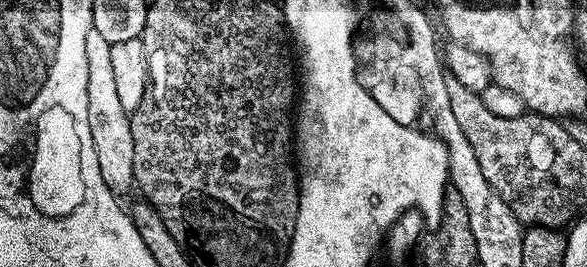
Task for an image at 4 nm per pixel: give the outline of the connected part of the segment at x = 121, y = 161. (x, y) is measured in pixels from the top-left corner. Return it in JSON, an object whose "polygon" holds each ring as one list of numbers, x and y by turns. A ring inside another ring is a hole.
{"polygon":[[94,28,88,31,88,43,84,43,84,52,88,54,88,131,92,131,92,147,96,147,96,160,100,162,100,175,104,175,104,183,108,183,113,193,122,195,126,188,134,185,132,127,130,126,130,114,124,111,116,92,110,46]]}

